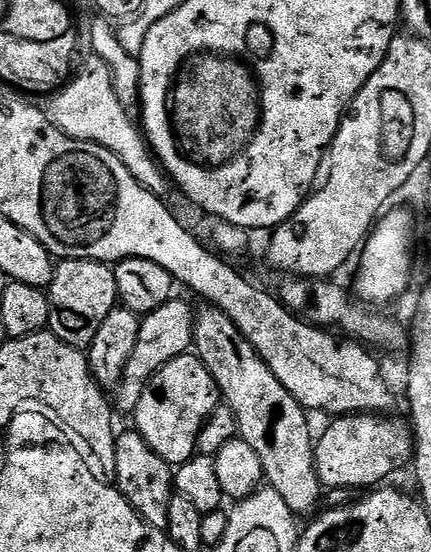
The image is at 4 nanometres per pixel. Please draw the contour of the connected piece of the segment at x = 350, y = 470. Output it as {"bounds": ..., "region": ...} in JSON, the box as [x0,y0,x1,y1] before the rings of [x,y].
{"bounds":[314,413,414,491],"region":[[[351,413],[349,415],[338,415],[333,418],[334,421],[330,426],[327,427],[326,430],[323,431],[322,434],[317,434],[316,444],[314,447],[314,466],[316,467],[316,471],[318,472],[318,478],[321,479],[323,486],[327,490],[330,489],[362,489],[358,491],[366,491],[371,487],[378,487],[383,484],[382,481],[385,477],[390,477],[393,475],[397,469],[402,469],[411,464],[412,454],[414,452],[414,434],[412,432],[411,426],[407,424],[405,420],[401,421],[398,417],[390,417],[394,415],[379,415],[377,413]]]}

